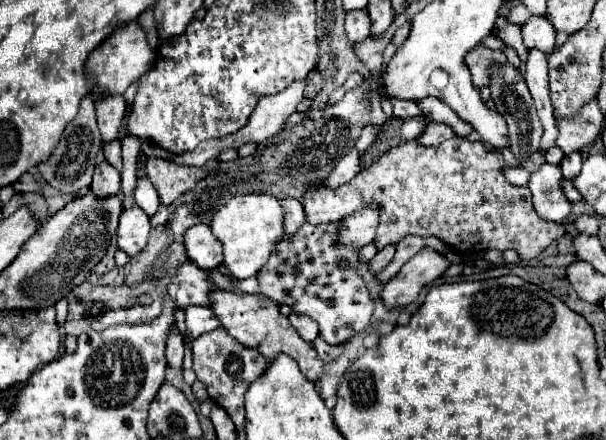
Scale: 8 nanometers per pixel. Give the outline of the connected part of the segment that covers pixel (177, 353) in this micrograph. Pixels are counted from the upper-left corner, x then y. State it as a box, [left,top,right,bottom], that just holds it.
[167,330,185,370]

